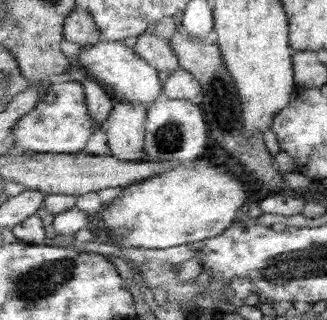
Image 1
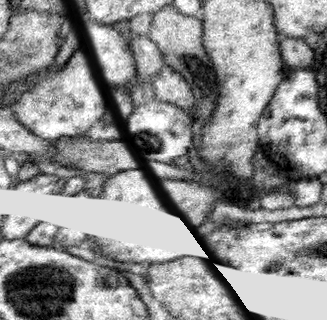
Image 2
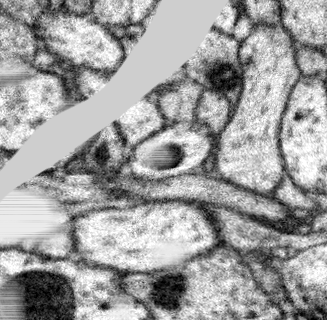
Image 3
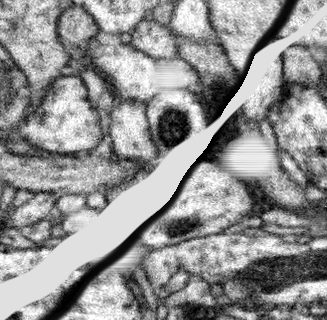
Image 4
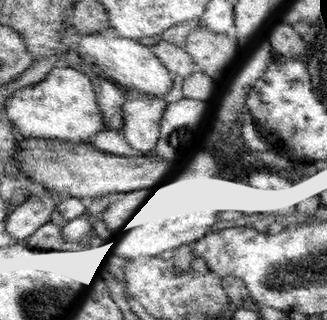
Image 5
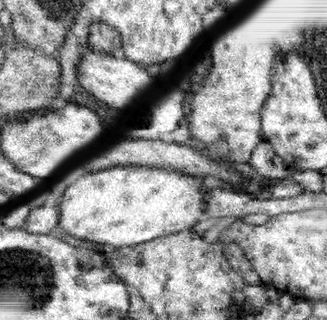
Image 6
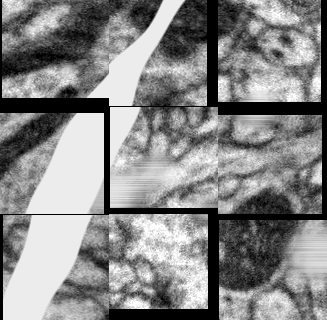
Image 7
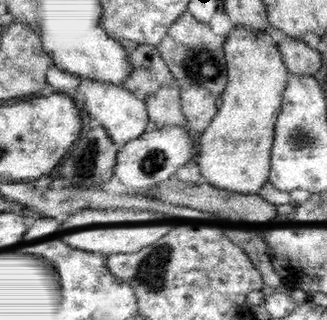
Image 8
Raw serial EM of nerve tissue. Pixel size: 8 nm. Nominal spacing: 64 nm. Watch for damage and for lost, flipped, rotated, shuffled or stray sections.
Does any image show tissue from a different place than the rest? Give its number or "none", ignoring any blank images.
7

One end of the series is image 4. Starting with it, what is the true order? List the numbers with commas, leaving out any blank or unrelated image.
4, 1, 5, 2, 6, 3, 8

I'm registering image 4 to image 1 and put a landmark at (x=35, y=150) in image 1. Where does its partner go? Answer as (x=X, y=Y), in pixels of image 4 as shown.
(x=40, y=151)

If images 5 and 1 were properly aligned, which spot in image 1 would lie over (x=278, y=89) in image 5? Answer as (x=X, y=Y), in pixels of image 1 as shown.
(x=299, y=118)

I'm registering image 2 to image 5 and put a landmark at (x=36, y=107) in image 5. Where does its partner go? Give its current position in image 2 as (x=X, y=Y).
(x=55, y=110)

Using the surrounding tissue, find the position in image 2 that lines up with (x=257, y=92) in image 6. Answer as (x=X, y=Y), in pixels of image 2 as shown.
(x=258, y=104)

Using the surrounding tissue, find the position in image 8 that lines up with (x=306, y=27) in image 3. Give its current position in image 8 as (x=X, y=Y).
(x=291, y=22)

